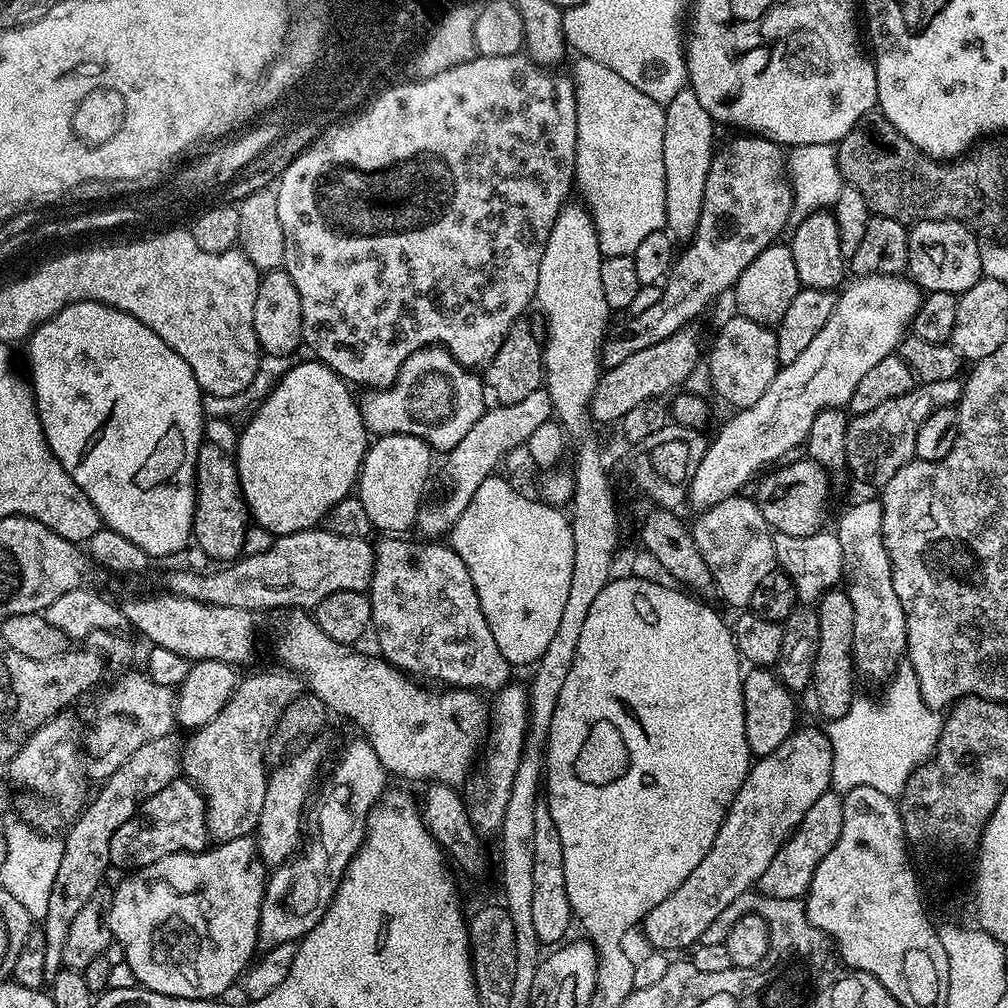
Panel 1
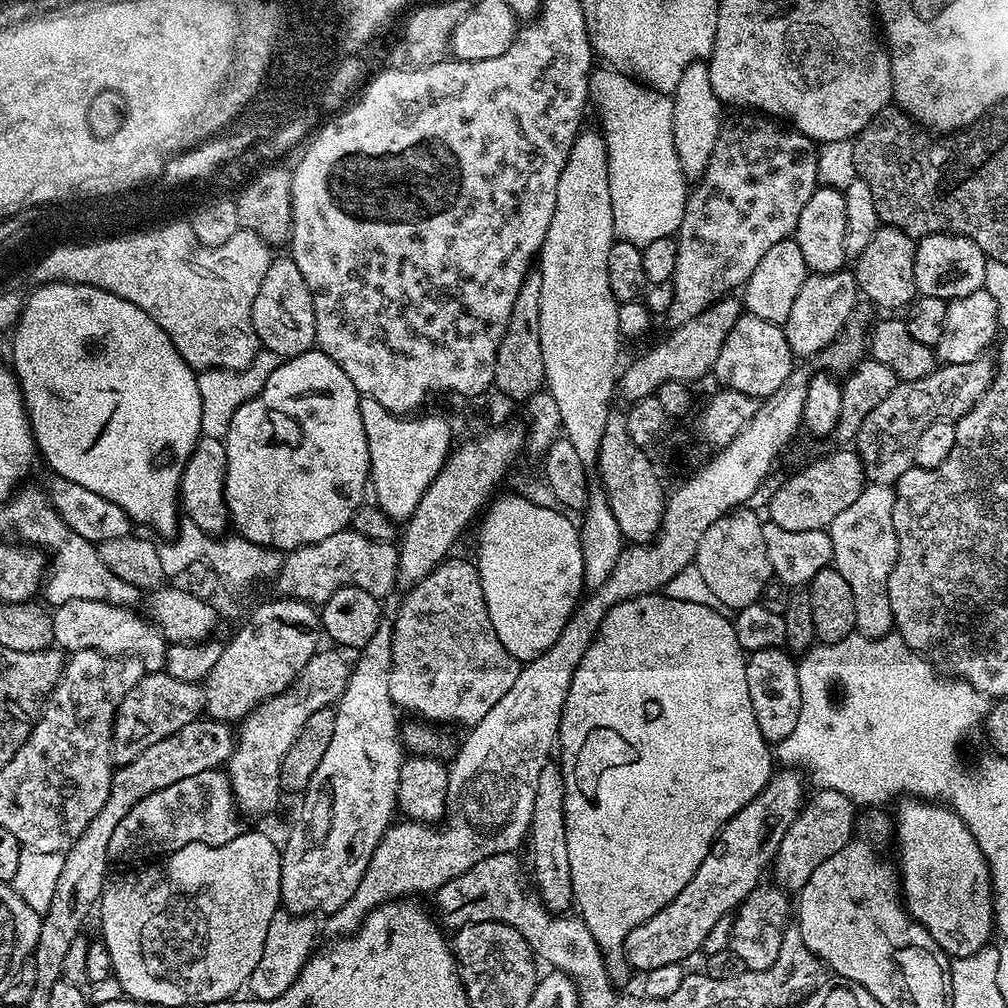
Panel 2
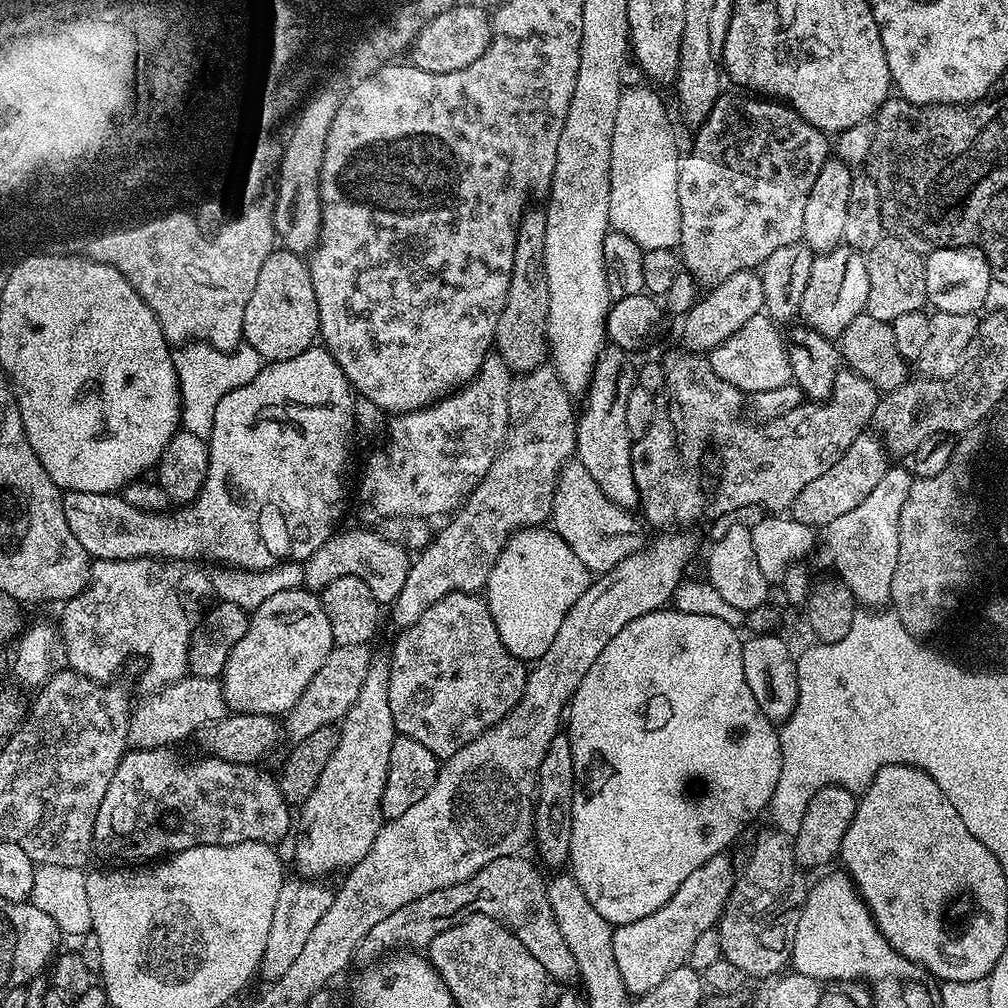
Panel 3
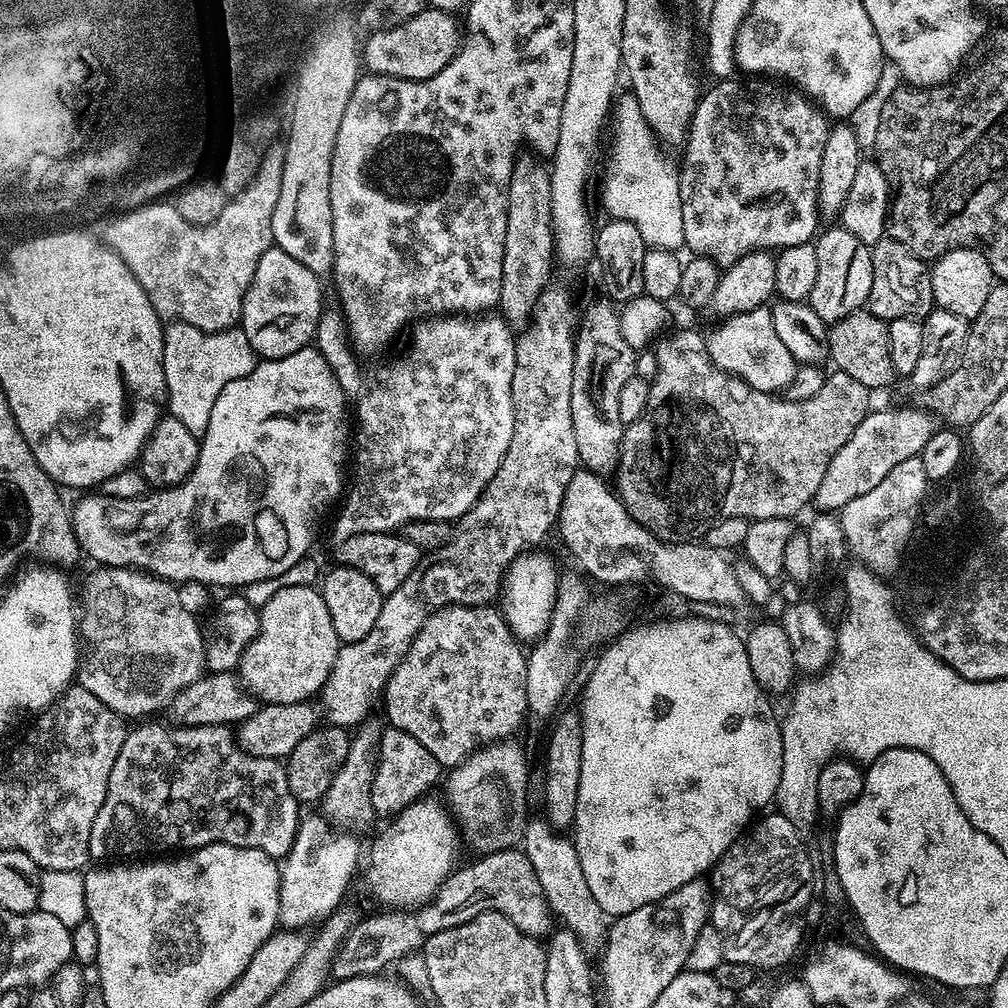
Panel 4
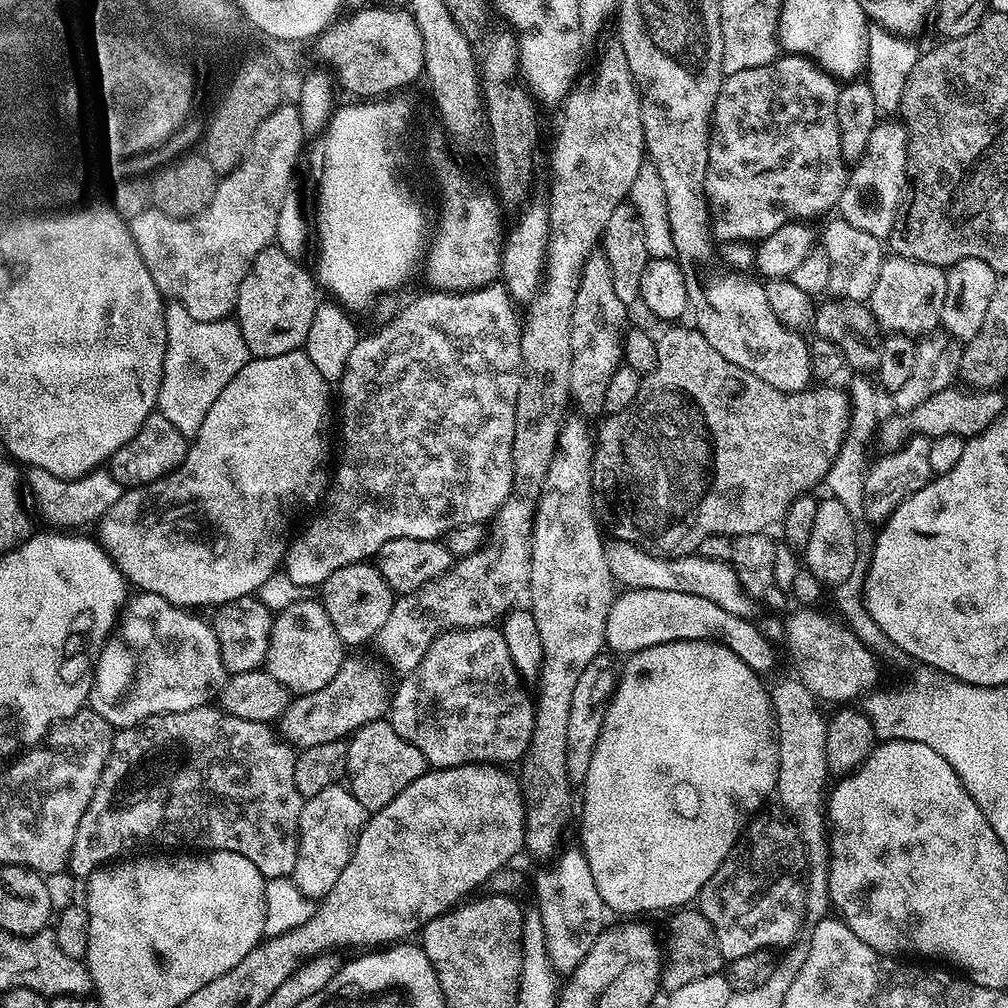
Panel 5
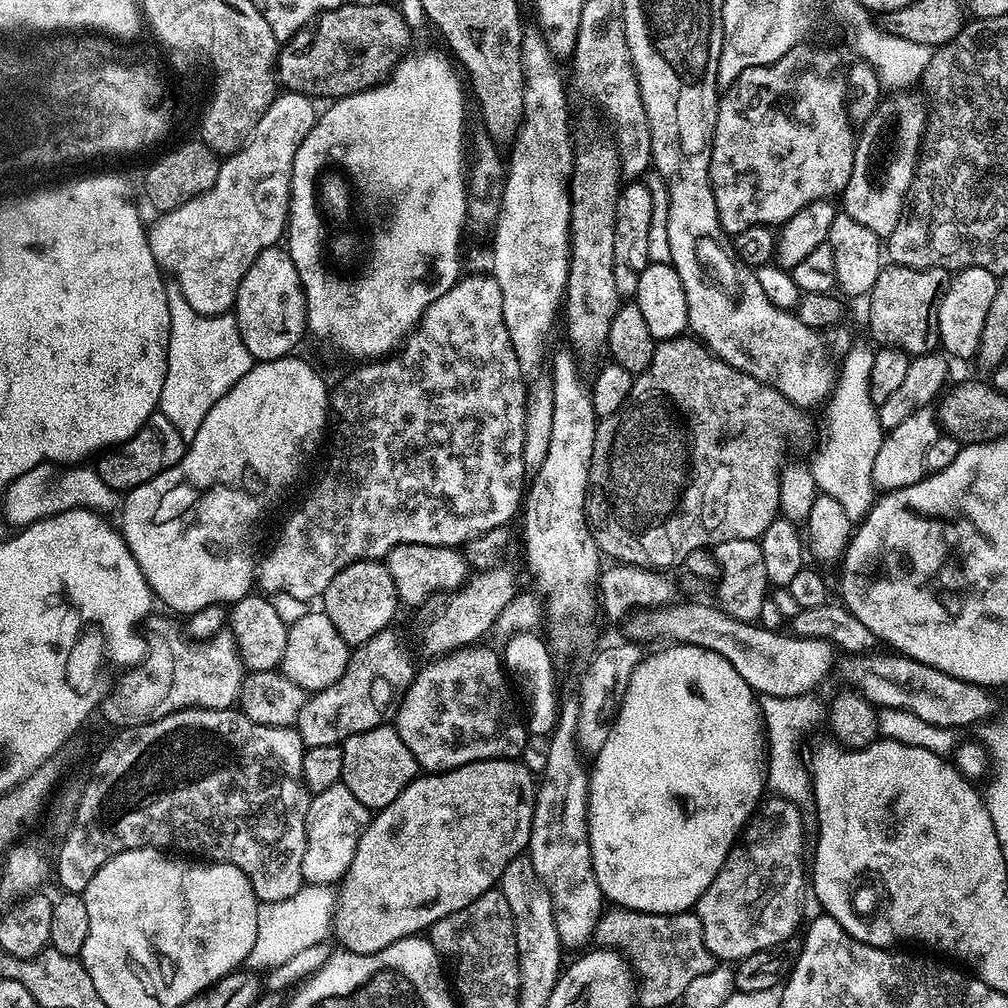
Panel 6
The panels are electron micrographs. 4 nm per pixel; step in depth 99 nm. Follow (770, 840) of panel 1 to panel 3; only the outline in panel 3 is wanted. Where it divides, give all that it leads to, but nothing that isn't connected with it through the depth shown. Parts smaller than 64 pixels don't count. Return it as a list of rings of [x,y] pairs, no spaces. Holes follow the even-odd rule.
[[[728,854],[710,858],[674,890],[674,898],[666,906],[654,910],[654,914],[646,914],[646,918],[638,918],[638,922],[621,924],[613,931],[614,962],[618,962],[618,974],[622,974],[622,982],[633,997],[645,996],[666,974],[687,965],[694,941],[704,931],[717,927],[735,881],[736,872]]]

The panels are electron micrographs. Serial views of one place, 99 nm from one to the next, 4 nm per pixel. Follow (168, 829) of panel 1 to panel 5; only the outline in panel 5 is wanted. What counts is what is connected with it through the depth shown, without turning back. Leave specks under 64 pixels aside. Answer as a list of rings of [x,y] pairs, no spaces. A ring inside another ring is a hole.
[[[219,706],[191,708],[185,712],[164,712],[160,716],[146,717],[133,728],[121,728],[112,737],[112,753],[108,764],[100,776],[100,784],[96,787],[94,798],[86,814],[82,816],[82,822],[78,824],[78,834],[74,836],[72,857],[68,859],[68,868],[73,876],[87,878],[97,868],[131,853],[128,851],[135,844],[165,844],[168,848],[184,848],[180,850],[242,854],[242,858],[250,858],[250,862],[254,862],[254,866],[258,866],[260,873],[268,880],[291,877],[300,845],[300,811],[305,801],[305,797],[298,794],[298,786],[294,786],[294,762],[297,755],[297,749],[293,748],[287,740],[278,738],[277,733],[269,725],[262,722],[250,722],[246,718],[234,718]]]

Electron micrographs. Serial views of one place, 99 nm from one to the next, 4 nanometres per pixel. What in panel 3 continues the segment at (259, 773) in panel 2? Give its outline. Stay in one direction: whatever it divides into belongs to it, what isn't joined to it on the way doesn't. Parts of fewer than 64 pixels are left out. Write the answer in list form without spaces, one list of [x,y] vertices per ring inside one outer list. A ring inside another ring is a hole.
[[[368,644],[333,647],[326,662],[322,662],[318,674],[314,674],[310,686],[306,686],[302,698],[298,698],[296,705],[286,713],[286,728],[293,732],[293,737],[309,736],[314,730],[335,725],[343,720],[350,706],[354,706],[354,698],[358,698],[358,690],[362,690],[366,670],[374,658],[373,653],[368,653],[368,650]]]

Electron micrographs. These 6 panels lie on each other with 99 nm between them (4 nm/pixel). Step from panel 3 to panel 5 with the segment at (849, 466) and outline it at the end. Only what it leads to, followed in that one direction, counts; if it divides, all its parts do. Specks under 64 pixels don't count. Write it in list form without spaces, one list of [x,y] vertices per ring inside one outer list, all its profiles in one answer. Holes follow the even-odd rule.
[[[953,386],[942,390],[938,394],[934,394],[934,398],[926,398],[926,402],[922,402],[922,406],[914,406],[914,410],[903,414],[892,414],[892,417],[883,424],[879,429],[880,440],[888,450],[896,450],[900,448],[909,438],[917,435],[925,438],[935,438],[937,436],[945,436],[946,434],[958,434],[965,438],[971,438],[977,436],[982,430],[986,430],[997,418],[1006,410],[1006,404],[1004,404],[1004,396],[1000,390],[991,391],[964,391],[959,392],[959,387]]]

